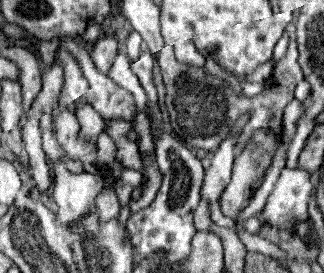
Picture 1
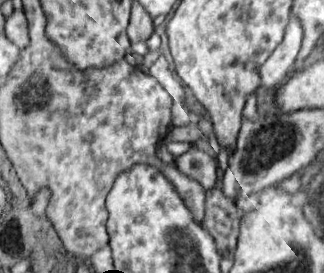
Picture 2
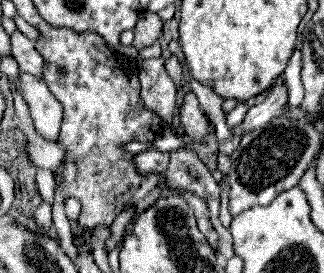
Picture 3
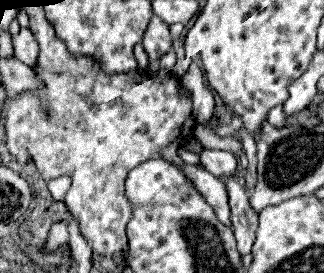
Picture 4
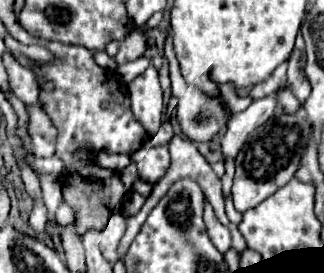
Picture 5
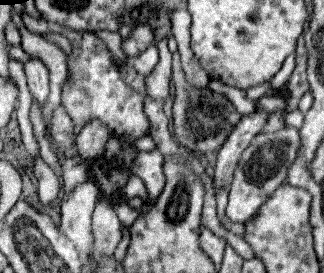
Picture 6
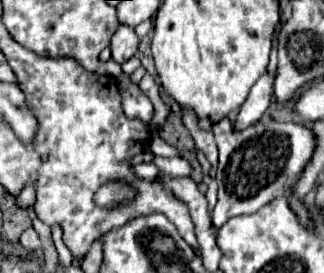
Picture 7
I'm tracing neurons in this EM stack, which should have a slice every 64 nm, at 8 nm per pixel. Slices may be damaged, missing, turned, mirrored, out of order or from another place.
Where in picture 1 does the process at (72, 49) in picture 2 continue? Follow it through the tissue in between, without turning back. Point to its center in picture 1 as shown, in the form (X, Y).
(51, 2)

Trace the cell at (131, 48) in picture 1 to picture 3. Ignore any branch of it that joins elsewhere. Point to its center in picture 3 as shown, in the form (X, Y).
(159, 91)

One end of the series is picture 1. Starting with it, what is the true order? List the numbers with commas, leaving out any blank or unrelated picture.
1, 6, 5, 3, 7, 4, 2

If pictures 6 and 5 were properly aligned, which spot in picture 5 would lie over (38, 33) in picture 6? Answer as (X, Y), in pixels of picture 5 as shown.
(26, 48)

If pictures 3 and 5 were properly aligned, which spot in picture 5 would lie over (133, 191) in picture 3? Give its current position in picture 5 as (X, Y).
(137, 187)

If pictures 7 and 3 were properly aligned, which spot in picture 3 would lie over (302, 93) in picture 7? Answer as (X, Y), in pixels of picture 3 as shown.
(323, 86)

